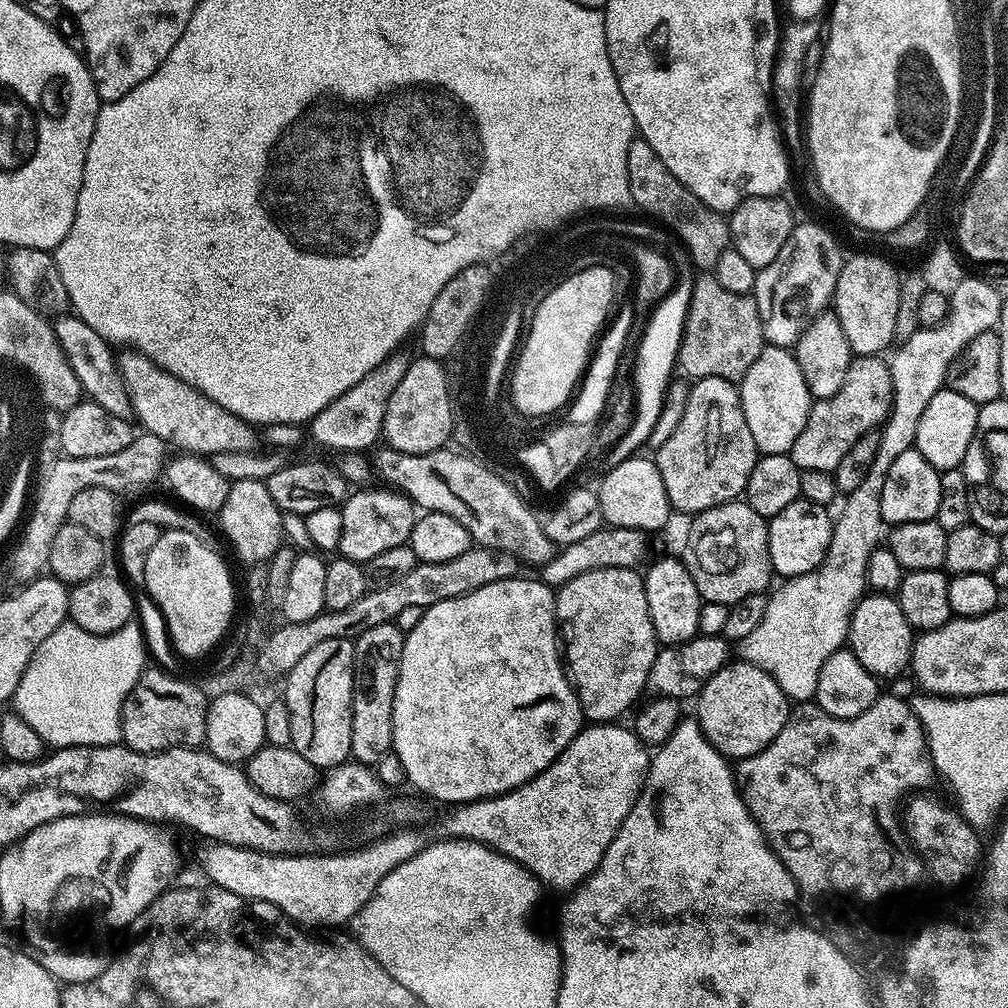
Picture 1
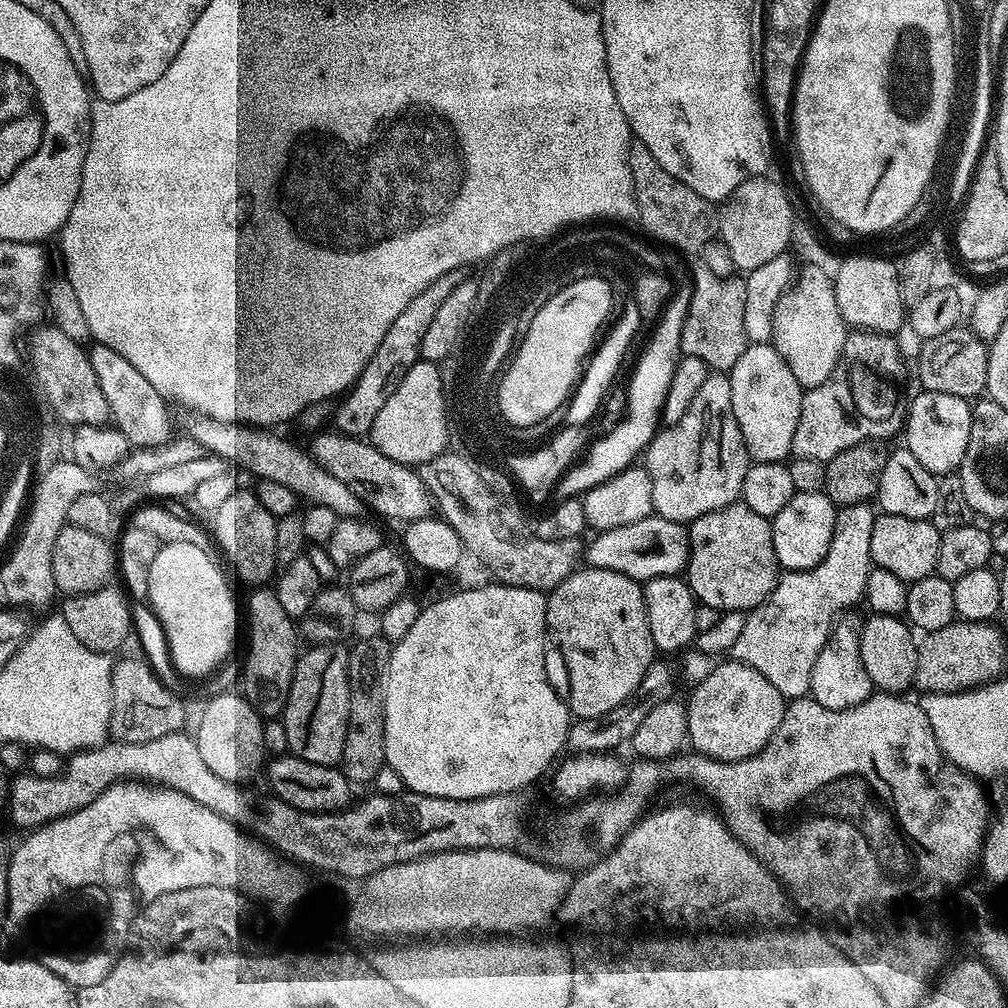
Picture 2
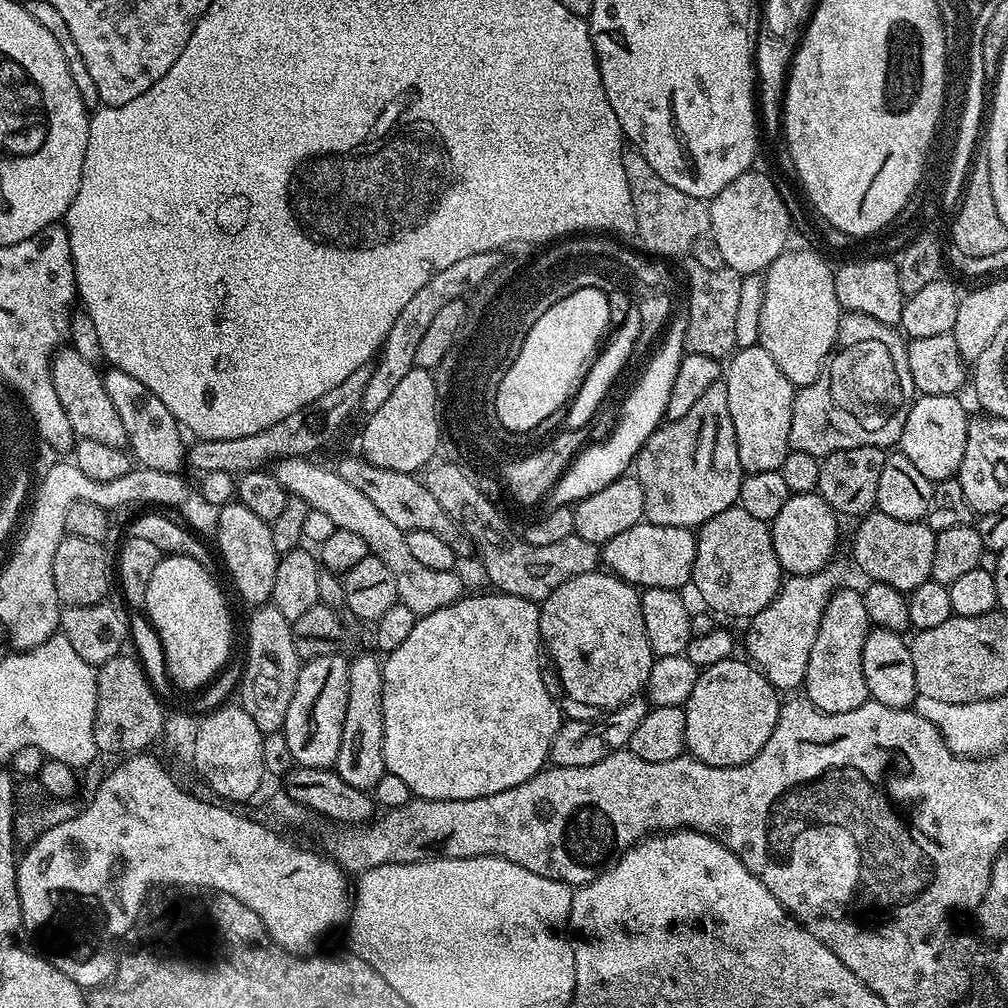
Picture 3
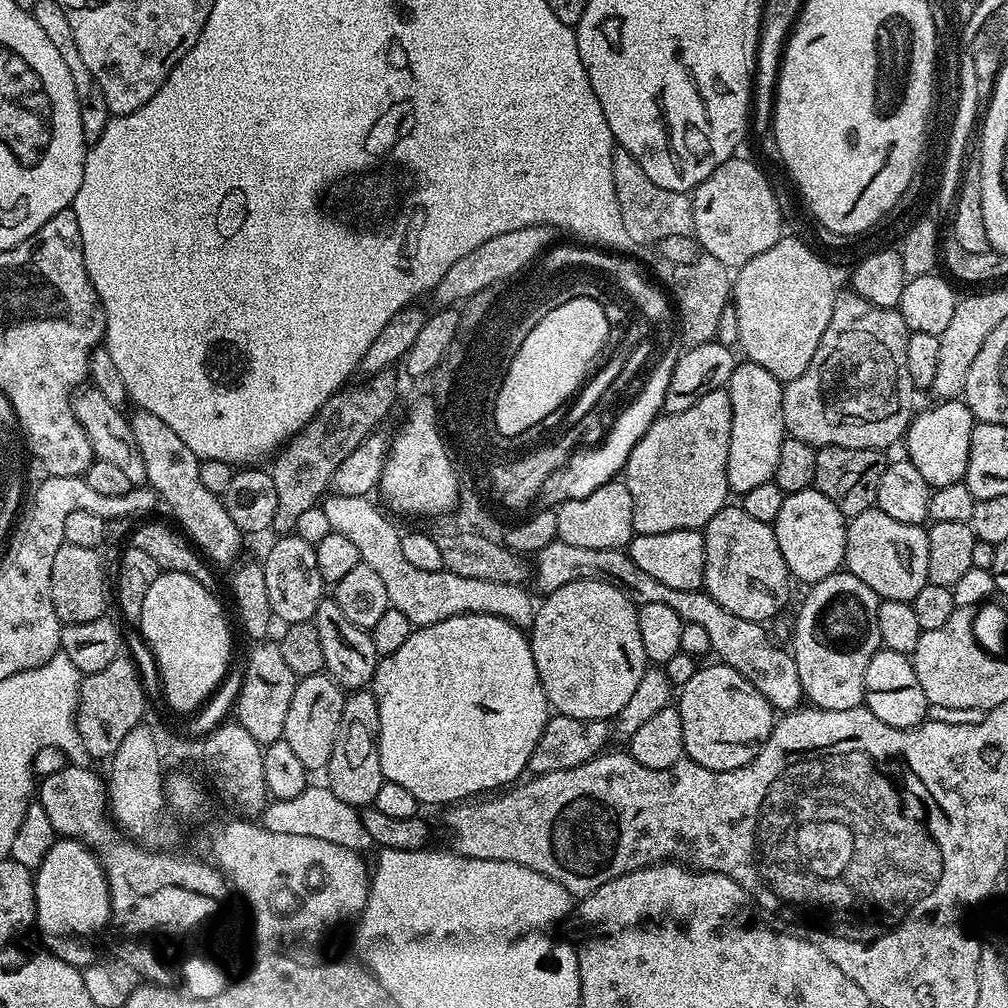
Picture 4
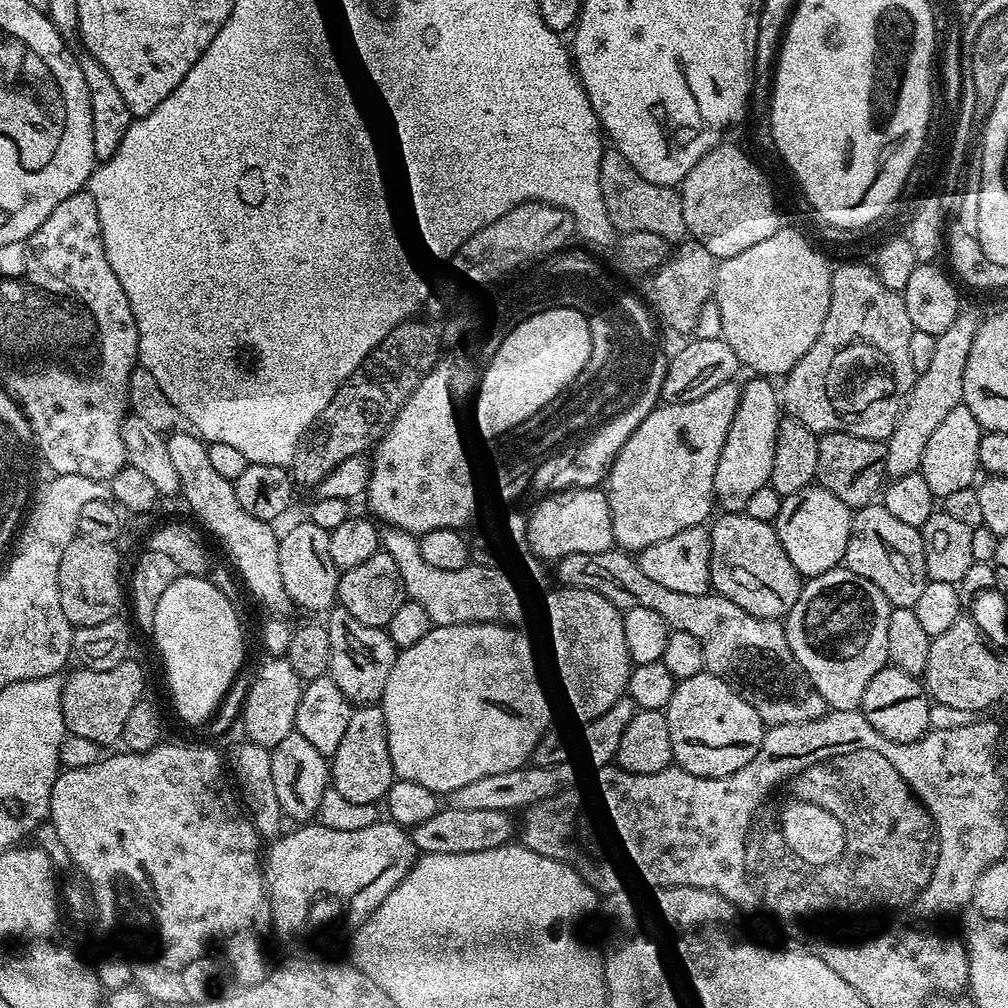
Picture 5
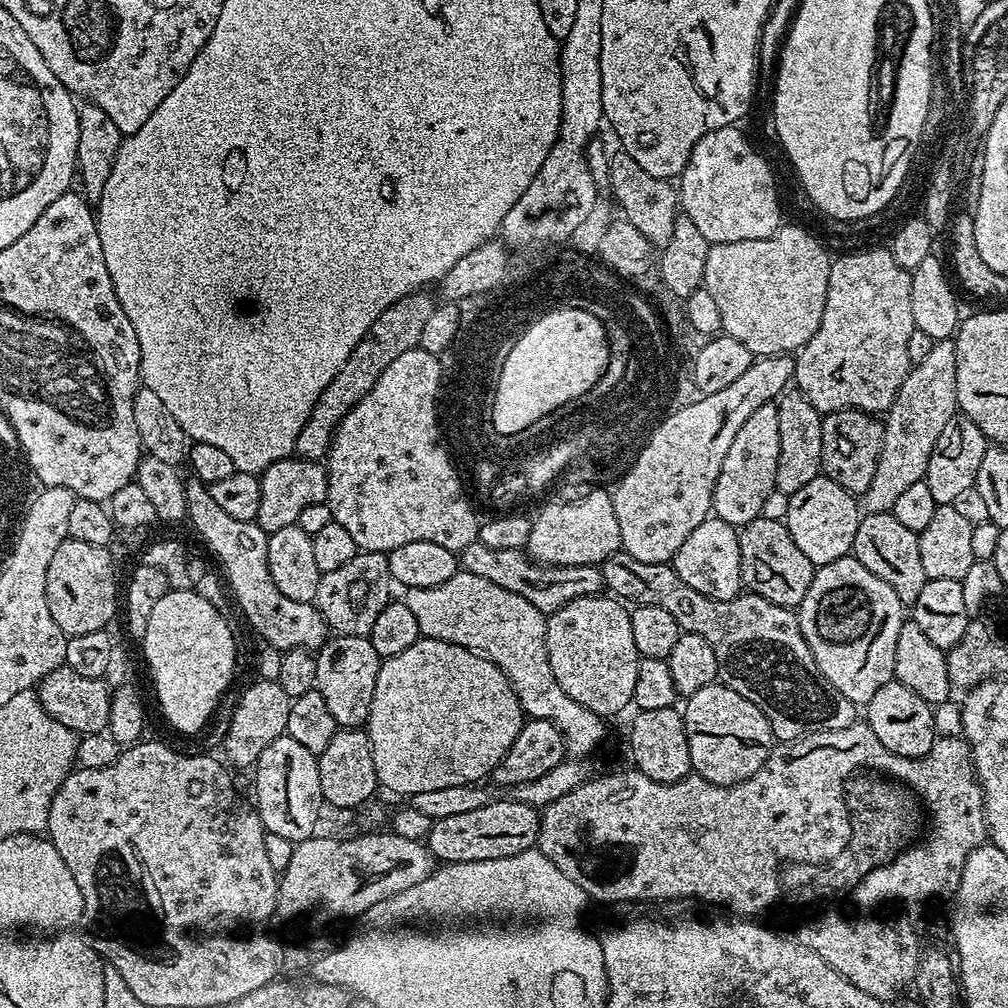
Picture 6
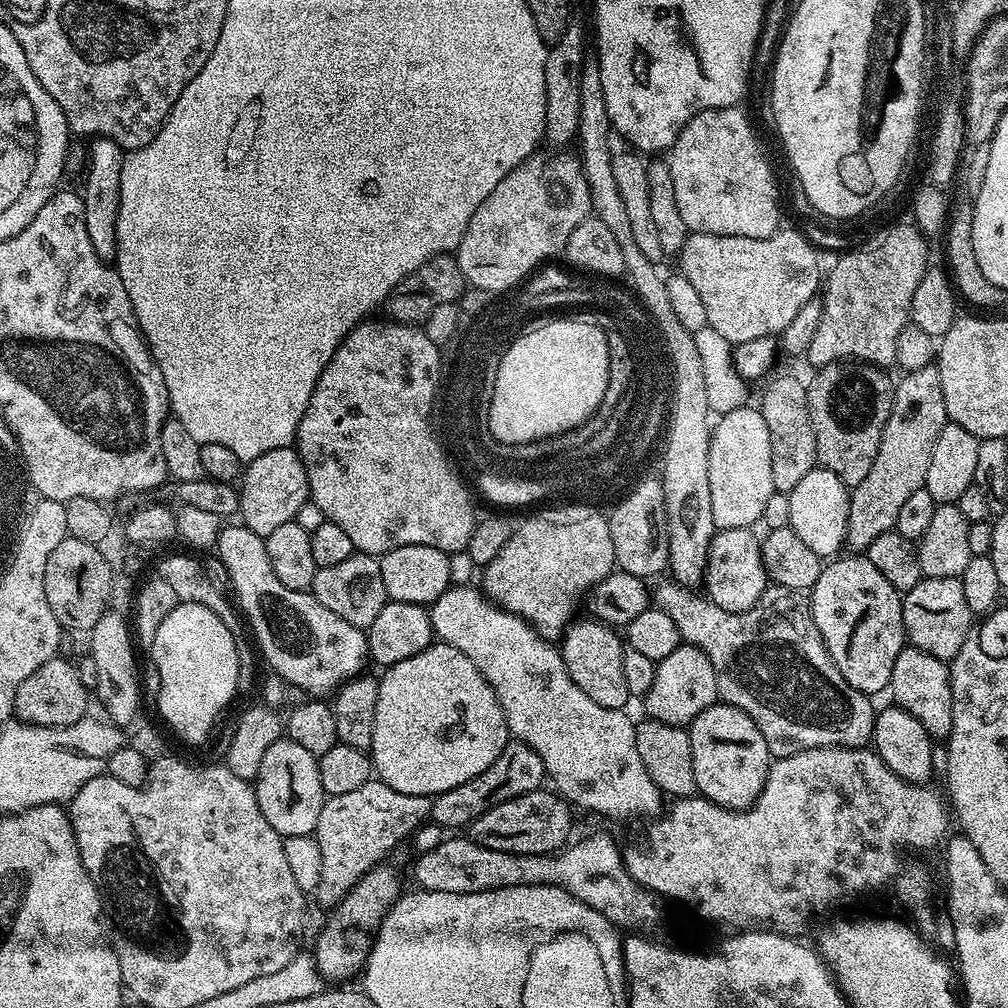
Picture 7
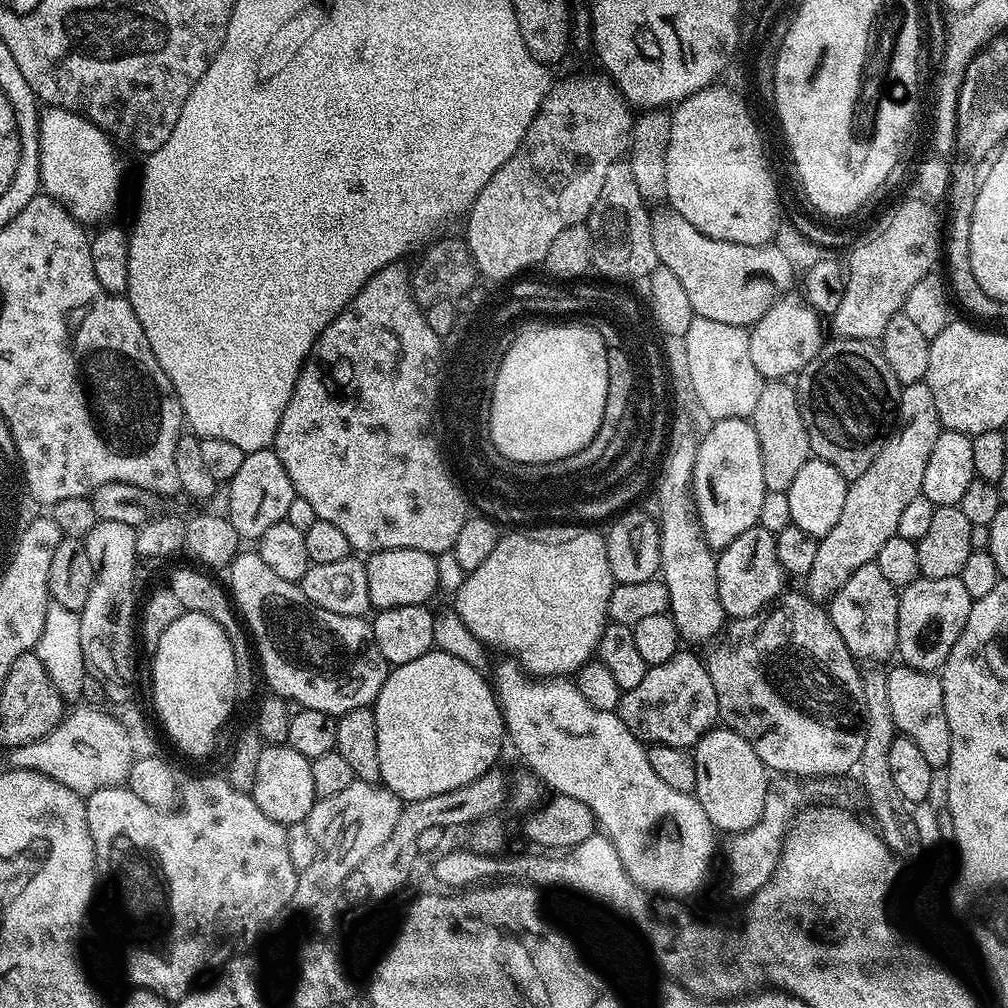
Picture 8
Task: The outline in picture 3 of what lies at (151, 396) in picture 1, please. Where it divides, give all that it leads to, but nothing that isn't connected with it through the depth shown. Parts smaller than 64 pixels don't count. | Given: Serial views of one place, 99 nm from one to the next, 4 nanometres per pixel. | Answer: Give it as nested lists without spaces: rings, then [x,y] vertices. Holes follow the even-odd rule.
[[[287,456],[285,460],[275,461],[274,474],[280,485],[287,490],[289,497],[305,500],[309,508],[322,510],[322,514],[328,515],[336,528],[354,530],[354,534],[365,540],[369,553],[382,558],[382,562],[390,566],[390,574],[394,574],[394,582],[398,586],[399,603],[410,606],[410,610],[414,610],[419,618],[434,610],[442,610],[442,606],[450,606],[465,595],[466,588],[456,577],[455,571],[430,570],[422,566],[422,562],[416,561],[414,554],[410,554],[405,533],[394,526],[361,490],[346,482],[331,467],[323,468],[320,464],[311,464],[312,462],[302,456]]]

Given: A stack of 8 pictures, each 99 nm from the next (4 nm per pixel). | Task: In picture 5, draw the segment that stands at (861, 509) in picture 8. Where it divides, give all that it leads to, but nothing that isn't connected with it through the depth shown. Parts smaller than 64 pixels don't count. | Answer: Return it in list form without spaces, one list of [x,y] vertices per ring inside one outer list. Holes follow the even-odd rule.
[[[968,310],[961,311],[960,316],[954,318],[954,322],[950,322],[950,326],[943,334],[936,337],[934,354],[930,357],[930,366],[926,366],[926,370],[917,375],[910,394],[904,399],[904,408],[900,411],[898,422],[887,438],[886,473],[889,477],[899,478],[911,472],[919,472],[922,450],[926,450],[926,442],[930,442],[930,434],[934,434],[934,430],[938,430],[942,418],[946,418],[946,414],[950,414],[950,410],[954,410],[962,403],[964,398],[962,378],[966,374],[966,358],[970,354],[970,346],[974,342],[977,330],[980,328],[980,322],[981,317],[979,315],[975,316]]]

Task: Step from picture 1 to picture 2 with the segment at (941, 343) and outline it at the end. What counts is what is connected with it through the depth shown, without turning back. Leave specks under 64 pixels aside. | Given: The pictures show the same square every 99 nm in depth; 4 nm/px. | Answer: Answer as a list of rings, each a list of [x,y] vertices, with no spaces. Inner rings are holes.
[[[871,503],[840,508],[834,522],[834,538],[830,538],[830,550],[826,550],[826,558],[822,558],[818,566],[801,572],[785,571],[772,593],[757,608],[747,613],[748,621],[742,635],[734,641],[731,659],[746,666],[754,666],[754,670],[758,670],[758,674],[762,674],[762,678],[766,678],[766,682],[770,682],[785,699],[799,699],[809,693],[810,674],[814,674],[814,662],[818,662],[822,646],[826,646],[832,629],[843,617],[840,615],[856,603],[859,605],[864,599],[866,578],[874,567],[870,554],[870,534],[874,530],[877,513],[874,508],[872,512],[872,508]]]

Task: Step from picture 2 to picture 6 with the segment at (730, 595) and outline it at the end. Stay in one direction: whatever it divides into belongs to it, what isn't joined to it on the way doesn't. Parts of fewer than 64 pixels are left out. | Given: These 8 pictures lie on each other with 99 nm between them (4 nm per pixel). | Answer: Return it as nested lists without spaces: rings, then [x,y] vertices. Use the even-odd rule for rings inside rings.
[[[751,520],[739,529],[740,533],[740,578],[749,593],[785,604],[787,608],[799,609],[810,582],[814,566],[802,550],[790,538],[790,530],[783,520]]]

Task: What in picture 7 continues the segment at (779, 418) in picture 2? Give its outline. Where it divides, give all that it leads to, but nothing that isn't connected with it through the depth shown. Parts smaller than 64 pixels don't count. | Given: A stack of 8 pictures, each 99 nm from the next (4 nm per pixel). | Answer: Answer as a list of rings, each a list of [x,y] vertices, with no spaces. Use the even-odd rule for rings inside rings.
[[[743,406],[721,415],[715,421],[712,429],[712,441],[710,442],[710,506],[714,510],[714,522],[717,529],[752,528],[756,524],[759,525],[761,523],[760,515],[762,514],[762,509],[766,507],[766,501],[770,499],[770,494],[774,491],[776,491],[774,474],[770,474],[770,430],[766,430],[766,418],[762,418],[759,407]]]

